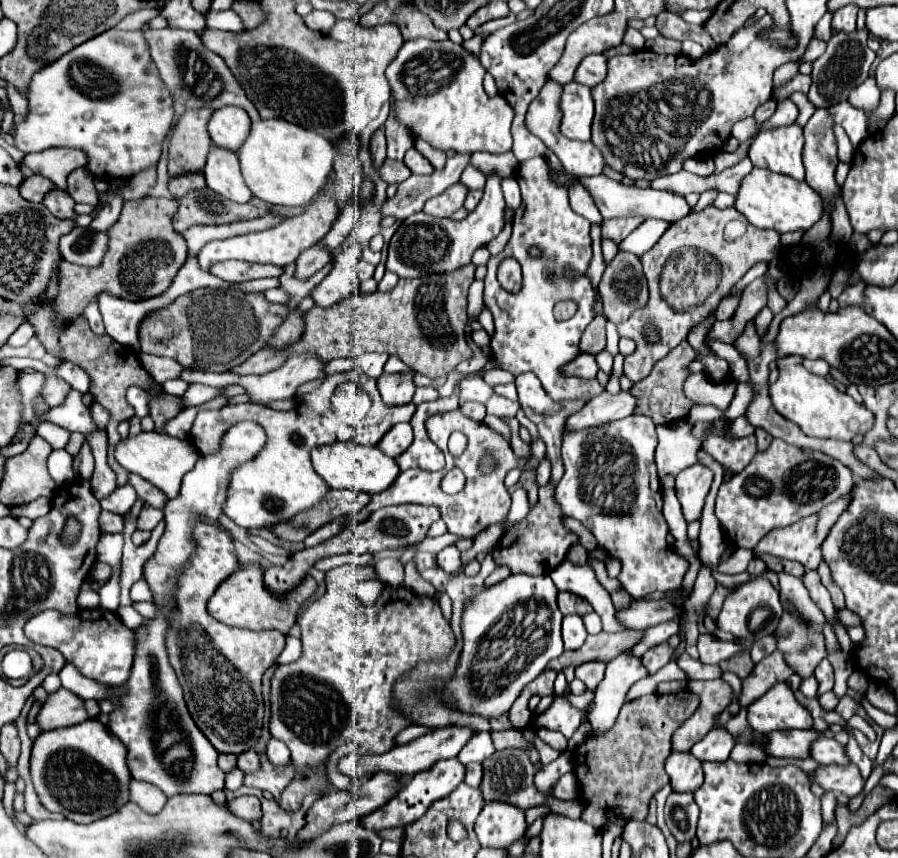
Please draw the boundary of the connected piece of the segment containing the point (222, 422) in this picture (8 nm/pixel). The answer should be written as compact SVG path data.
M240 403L223 406L219 410L199 410L189 432L191 442L199 450L199 454L213 454L221 446L223 434L241 420L251 420L263 426L267 442L253 460L233 470L227 500L223 502L223 514L229 516L235 524L251 530L289 520L297 512L315 506L329 488L313 470L309 452L315 446L331 444L337 440L333 426L325 424L325 420L307 406L295 406L291 412L275 412L261 408L261 405Z

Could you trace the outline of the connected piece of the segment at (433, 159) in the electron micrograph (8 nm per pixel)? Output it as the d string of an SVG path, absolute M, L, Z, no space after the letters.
M411 132L411 136L415 138L415 148L431 162L431 166L435 168L435 170L441 170L443 166L445 166L447 155L445 152L441 152L441 150L437 150L437 148L433 148L429 142L425 142L425 140L421 140L415 132Z

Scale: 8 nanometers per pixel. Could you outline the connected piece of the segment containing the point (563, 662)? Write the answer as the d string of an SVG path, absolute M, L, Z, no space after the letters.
M627 630L627 632L619 632L619 634L599 632L595 636L589 636L579 650L565 650L559 658L551 660L549 668L561 672L565 666L579 666L579 664L591 662L591 660L609 662L611 658L619 656L623 650L629 650L631 646L639 644L641 640L643 640L641 630Z

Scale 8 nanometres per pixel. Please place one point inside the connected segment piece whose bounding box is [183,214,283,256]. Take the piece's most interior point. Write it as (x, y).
(198, 236)

